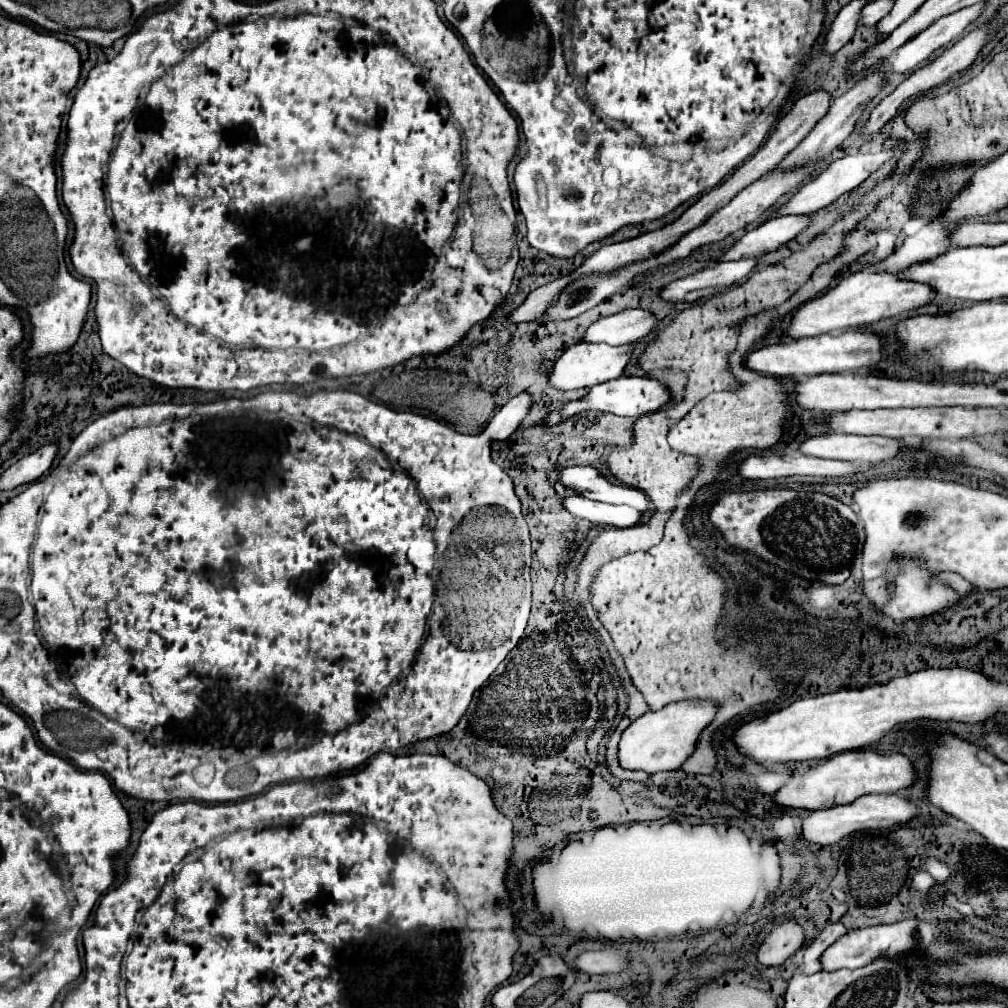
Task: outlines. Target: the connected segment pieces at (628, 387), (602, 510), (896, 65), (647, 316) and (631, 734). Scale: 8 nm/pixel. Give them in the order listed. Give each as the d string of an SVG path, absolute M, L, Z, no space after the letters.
M618 377L618 379L610 379L606 383L600 383L600 385L594 385L590 395L586 395L584 399L578 399L578 401L572 401L568 405L562 407L562 411L554 411L548 419L546 419L546 427L556 427L560 423L564 423L568 417L576 415L576 413L582 413L582 411L606 411L606 413L612 413L612 415L620 415L620 417L642 417L646 413L654 413L658 409L662 409L664 405L668 405L672 401L672 393L670 389L656 381L656 379L650 379L650 377Z
M572 495L564 499L564 507L580 517L580 519L588 519L600 527L616 527L616 529L624 529L624 527L634 527L640 523L642 513L634 507L628 505L606 505L606 503L598 503L598 501L590 501L582 495Z
M980 1L936 19L916 39L912 39L910 43L902 45L900 51L896 51L892 59L892 69L896 73L906 73L906 69L914 71L924 63L932 61L934 53L960 39L968 25L972 25L984 13L984 9L986 1Z
M626 309L622 313L604 317L590 325L586 341L590 343L608 343L608 345L626 345L644 339L654 331L658 319L644 309Z
M686 699L670 703L660 711L650 711L638 717L622 735L620 741L620 763L626 769L644 769L648 773L680 769L682 763L694 753L702 731L714 721L718 713L718 703L710 699Z

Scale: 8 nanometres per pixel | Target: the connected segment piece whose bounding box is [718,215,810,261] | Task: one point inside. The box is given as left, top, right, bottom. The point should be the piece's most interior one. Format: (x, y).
(773, 234)

